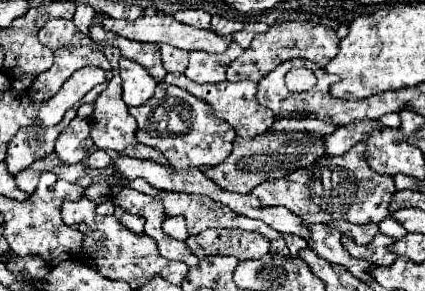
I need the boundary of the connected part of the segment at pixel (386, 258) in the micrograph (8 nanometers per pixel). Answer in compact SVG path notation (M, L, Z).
M377 233L377 237L373 237L373 241L367 243L367 245L355 243L355 239L349 237L349 235L341 237L341 241L343 241L343 245L345 245L345 249L349 251L351 257L365 259L365 261L369 261L373 265L391 265L397 259L397 253L393 253L389 249L393 239L383 235L383 233Z

